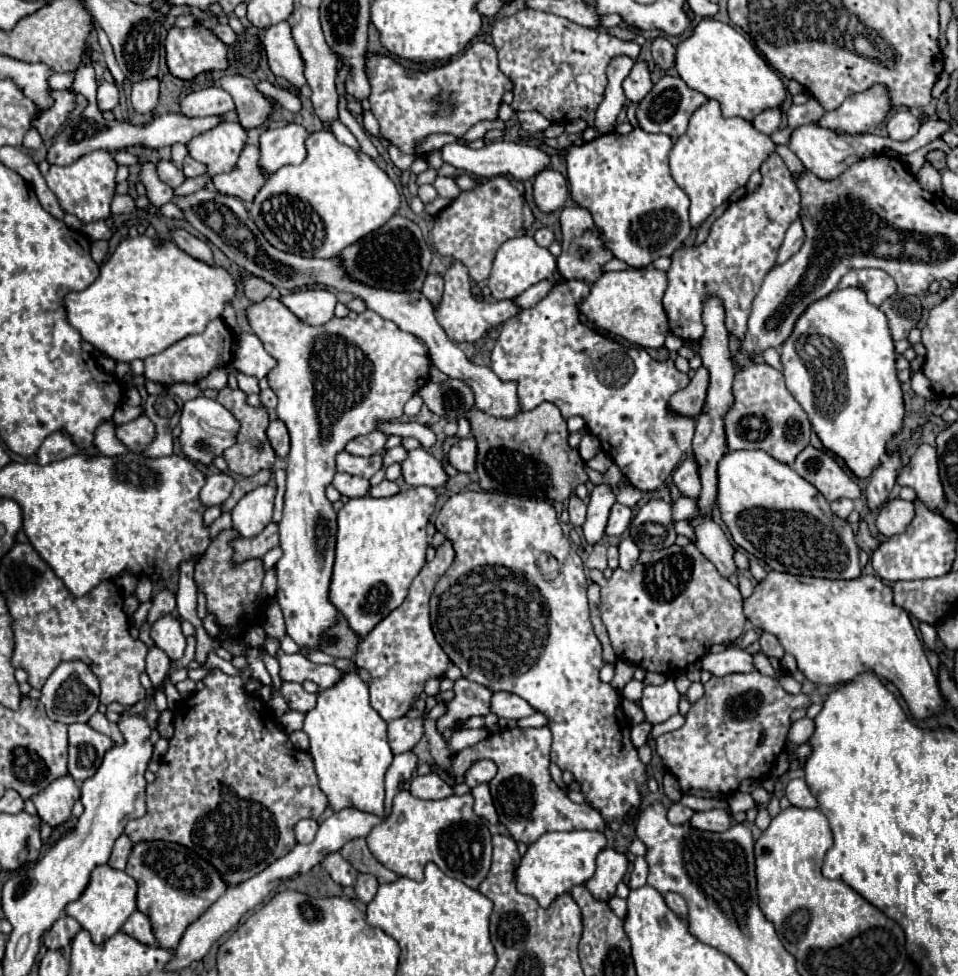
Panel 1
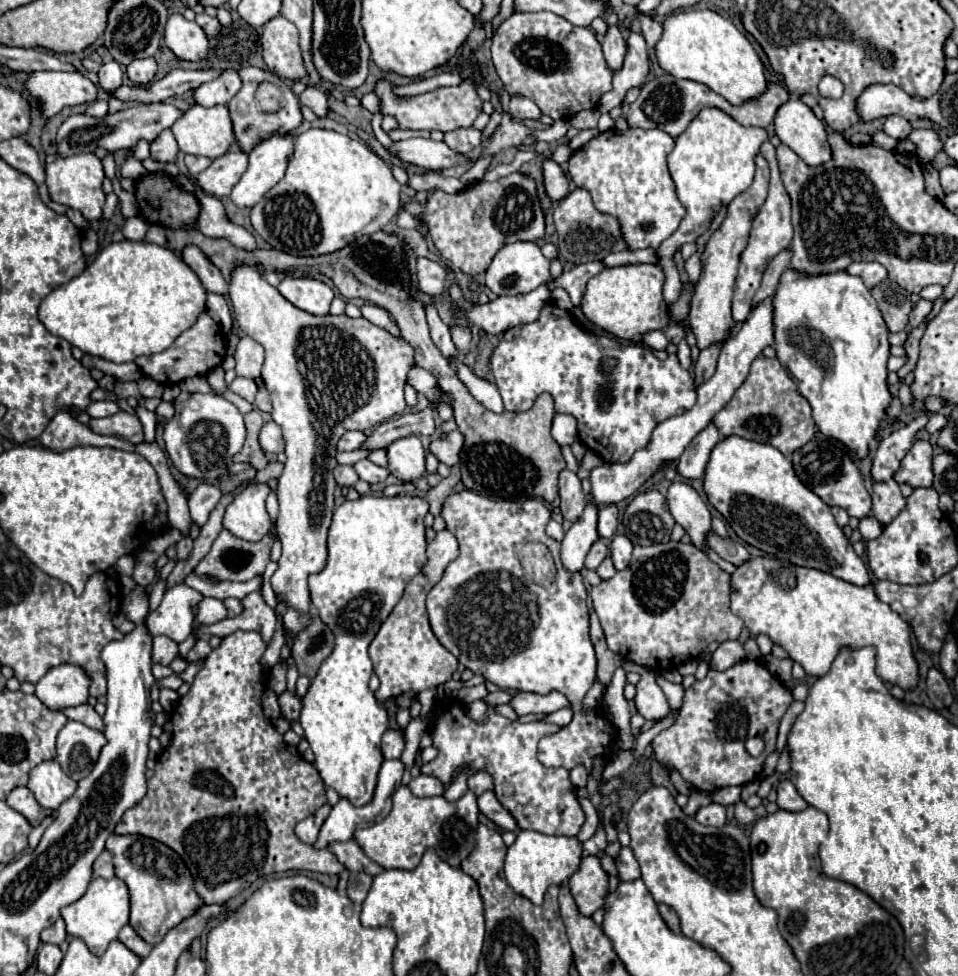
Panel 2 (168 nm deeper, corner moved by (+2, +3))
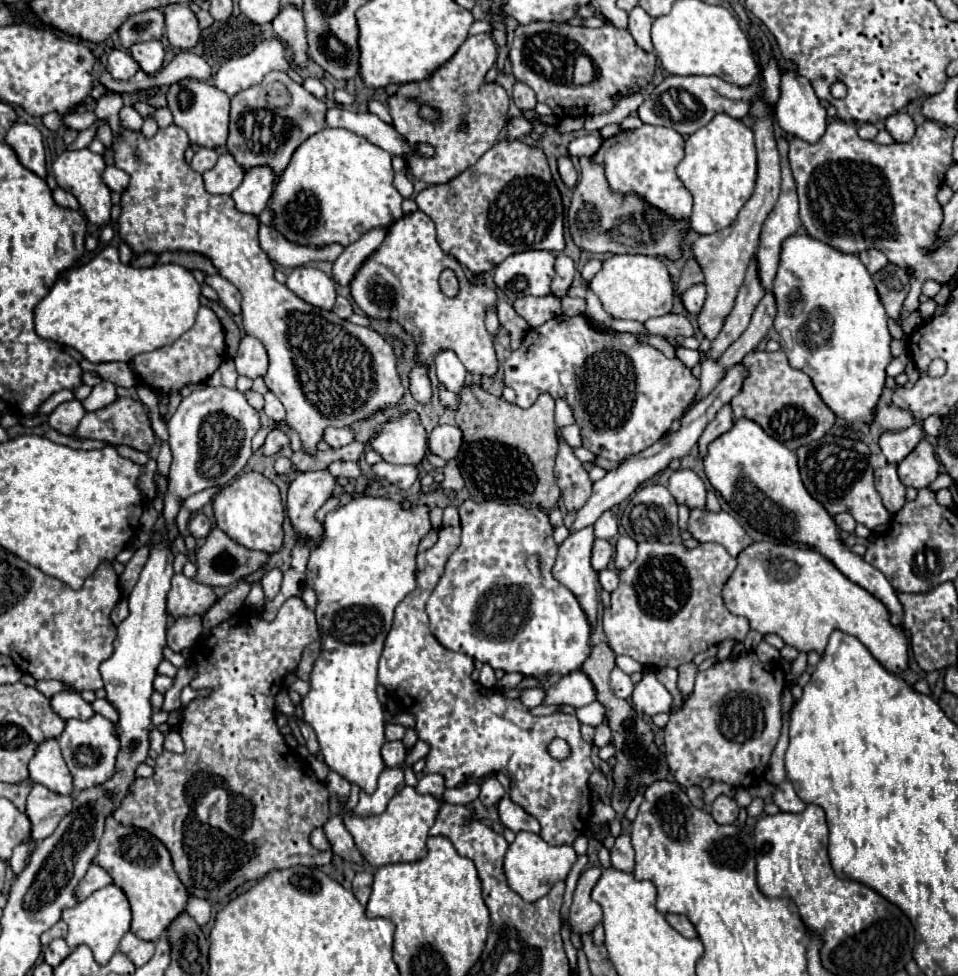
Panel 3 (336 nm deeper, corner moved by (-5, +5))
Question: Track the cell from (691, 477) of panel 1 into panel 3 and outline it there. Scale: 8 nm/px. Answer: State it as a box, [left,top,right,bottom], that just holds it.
[699,404,733,456]

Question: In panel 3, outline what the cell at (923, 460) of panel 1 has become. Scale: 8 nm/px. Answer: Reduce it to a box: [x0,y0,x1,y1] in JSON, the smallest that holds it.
[897,440,939,490]

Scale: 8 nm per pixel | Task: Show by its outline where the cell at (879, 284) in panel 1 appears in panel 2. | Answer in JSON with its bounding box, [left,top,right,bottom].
[846,262,888,290]

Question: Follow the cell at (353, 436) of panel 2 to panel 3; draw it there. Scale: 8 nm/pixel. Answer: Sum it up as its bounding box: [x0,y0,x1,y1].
[323,428,353,448]

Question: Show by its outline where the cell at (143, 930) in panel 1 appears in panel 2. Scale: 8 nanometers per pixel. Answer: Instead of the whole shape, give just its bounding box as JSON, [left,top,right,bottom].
[118,924,152,958]

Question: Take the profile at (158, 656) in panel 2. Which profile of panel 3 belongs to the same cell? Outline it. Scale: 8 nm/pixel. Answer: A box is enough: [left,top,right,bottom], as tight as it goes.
[167,616,203,652]

